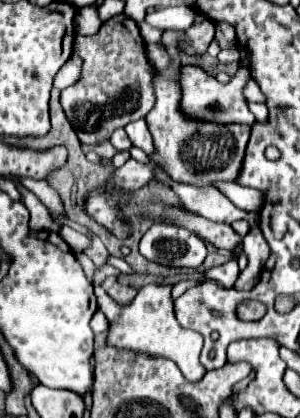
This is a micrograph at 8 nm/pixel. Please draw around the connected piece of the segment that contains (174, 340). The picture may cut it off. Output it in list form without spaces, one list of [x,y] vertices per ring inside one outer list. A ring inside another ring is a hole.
[[[84,253],[76,254],[76,258],[83,266],[88,280],[91,281],[99,309],[105,313],[105,317],[111,323],[107,345],[117,347],[117,349],[131,349],[135,353],[147,353],[147,355],[171,359],[187,381],[203,379],[205,369],[199,363],[203,337],[195,331],[185,331],[173,317],[171,285],[145,285],[139,289],[139,293],[129,305],[119,305],[101,289],[101,286],[94,284],[93,276],[96,267],[93,262]]]

